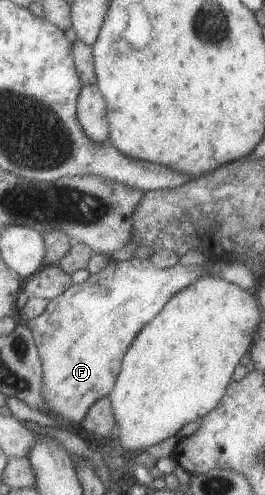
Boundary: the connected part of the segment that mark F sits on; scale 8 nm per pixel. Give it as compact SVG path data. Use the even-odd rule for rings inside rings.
M110 259L105 268L89 274L83 283L72 284L59 296L48 300L45 310L39 316L28 319L26 325L32 332L42 364L42 395L50 408L49 414L65 418L73 424L81 423L91 404L110 393L120 371L123 355L143 325L163 308L170 296L201 275L209 274L199 265L176 264L158 269L148 259Z

